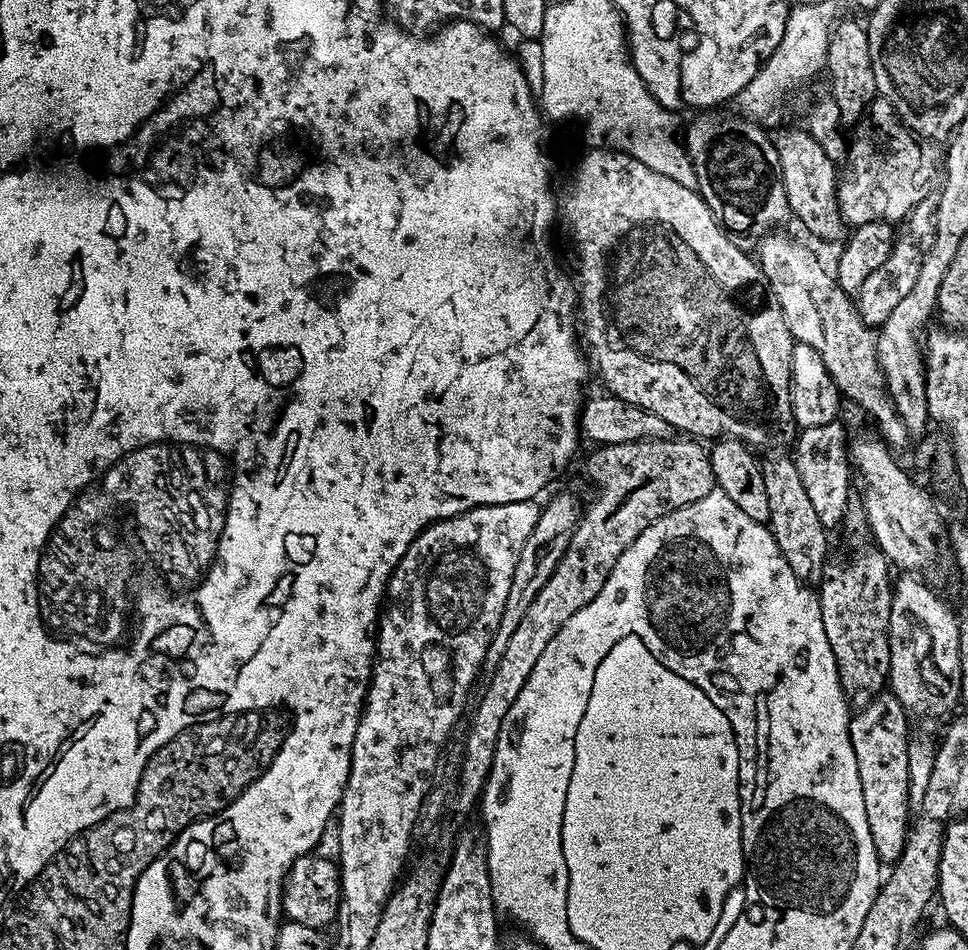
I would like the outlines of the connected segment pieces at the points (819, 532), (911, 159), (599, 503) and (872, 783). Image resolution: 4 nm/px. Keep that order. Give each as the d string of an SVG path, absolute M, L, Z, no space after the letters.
M765 463L762 467L762 478L766 482L766 499L770 501L767 525L772 529L772 539L778 542L786 562L790 562L790 570L794 570L796 576L805 582L819 581L824 575L824 565L830 560L829 533L822 522L818 522L818 514L814 514L814 505L806 495L806 486L802 486L802 478L795 463Z
M877 95L856 130L856 137L850 140L846 163L848 168L852 167L852 173L839 181L836 190L840 217L854 228L876 221L899 223L909 216L918 202L930 196L928 187L932 180L920 153L921 145L901 124L887 96Z
M673 438L670 440L639 440L638 442L626 442L625 444L610 444L595 449L596 453L588 460L588 476L596 483L596 497L592 505L583 509L580 524L574 530L570 538L570 544L566 546L566 552L562 554L562 562L550 574L550 582L542 586L538 598L526 610L522 622L518 622L518 630L514 630L510 642L506 646L506 654L502 654L502 662L498 662L498 670L487 677L488 689L472 716L472 725L468 728L468 734L464 738L464 757L460 760L460 777L456 780L456 796L454 792L454 808L460 812L468 812L477 807L484 793L484 784L488 781L488 775L494 762L494 750L498 742L498 730L502 730L502 718L506 718L506 710L514 706L514 698L526 684L526 678L530 676L530 670L534 668L534 662L542 656L542 650L546 650L550 638L558 634L558 630L566 622L566 618L574 618L582 606L589 604L596 597L598 590L606 586L606 582L612 575L614 566L620 563L621 556L625 555L628 547L650 525L657 523L663 516L669 516L671 512L679 508L690 508L700 498L706 498L716 488L716 479L712 473L712 467L708 461L708 452L700 449L697 441L692 438Z
M891 690L881 692L867 704L861 704L855 710L857 712L853 716L851 713L850 719L847 721L846 731L852 739L852 756L858 762L860 801L866 802L866 822L870 822L870 838L874 838L874 850L881 862L892 866L904 853L910 831L910 816L908 820L908 811L910 811L908 802L908 767L910 766L908 724L910 725L910 717Z

